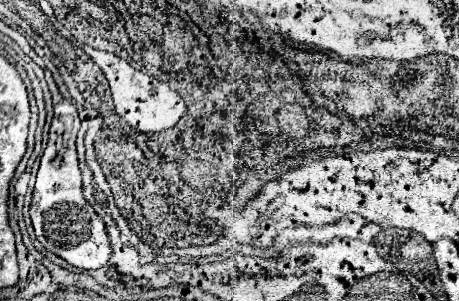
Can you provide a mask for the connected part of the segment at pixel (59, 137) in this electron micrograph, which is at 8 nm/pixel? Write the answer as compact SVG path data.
M50 70L44 72L54 100L54 118L48 134L48 146L42 154L32 192L30 220L34 226L34 234L48 252L54 252L80 270L102 268L112 256L112 244L106 232L106 222L94 212L90 202L82 194L82 174L76 156L76 134L80 128L80 118L74 104L62 98L62 94L58 92Z

